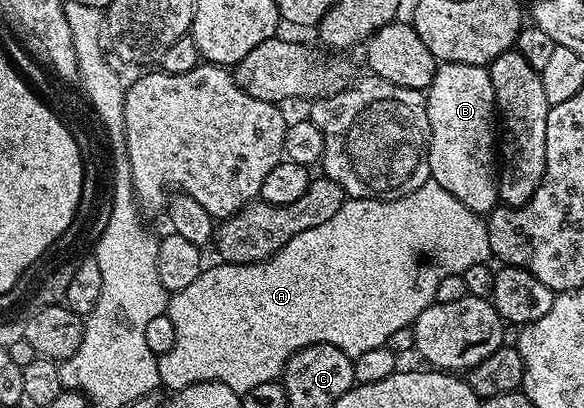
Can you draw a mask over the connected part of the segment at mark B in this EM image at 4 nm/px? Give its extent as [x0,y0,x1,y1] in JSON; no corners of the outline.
[425,63,499,214]

